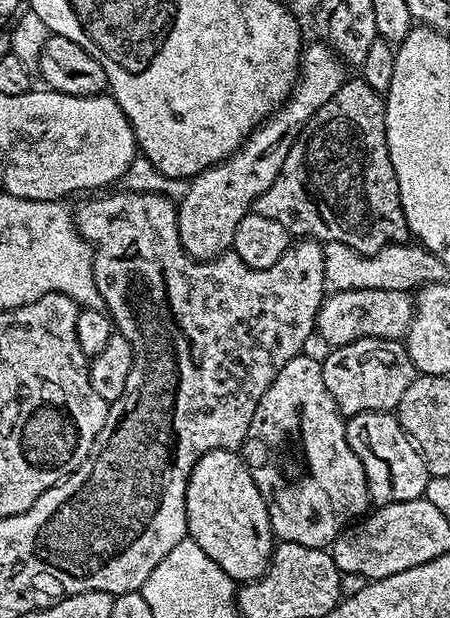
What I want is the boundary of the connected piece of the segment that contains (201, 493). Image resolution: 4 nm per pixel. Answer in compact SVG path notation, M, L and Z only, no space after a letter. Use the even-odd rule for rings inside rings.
M213 450L205 454L193 466L191 477L187 483L185 494L185 510L189 525L189 536L198 540L201 550L229 574L229 578L236 582L250 582L260 580L271 564L271 553L276 545L276 539L271 531L269 510L263 506L261 494L255 491L255 483L249 474L249 465L246 459L238 456L235 450Z

